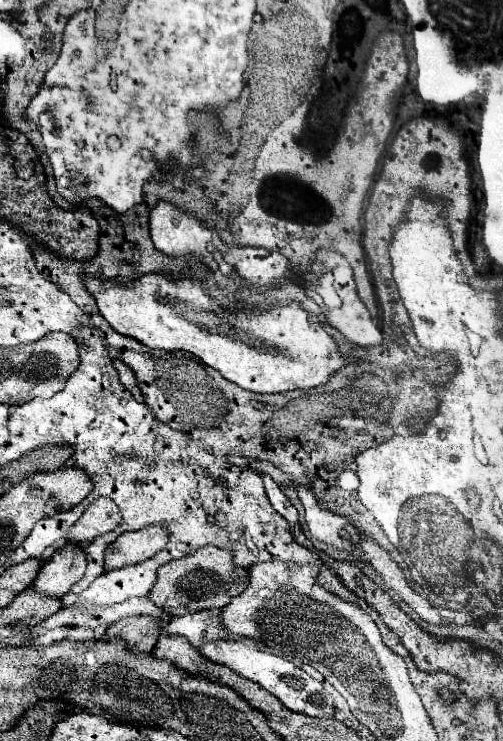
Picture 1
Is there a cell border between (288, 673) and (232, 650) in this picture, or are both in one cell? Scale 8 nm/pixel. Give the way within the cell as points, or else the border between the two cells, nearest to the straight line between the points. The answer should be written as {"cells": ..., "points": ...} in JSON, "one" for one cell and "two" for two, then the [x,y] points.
{"cells":"one","points":[[261,665]]}

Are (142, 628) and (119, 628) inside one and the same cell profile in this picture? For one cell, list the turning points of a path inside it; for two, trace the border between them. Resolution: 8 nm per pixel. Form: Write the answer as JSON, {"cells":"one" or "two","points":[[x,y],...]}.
{"cells":"one","points":[[125,621]]}

